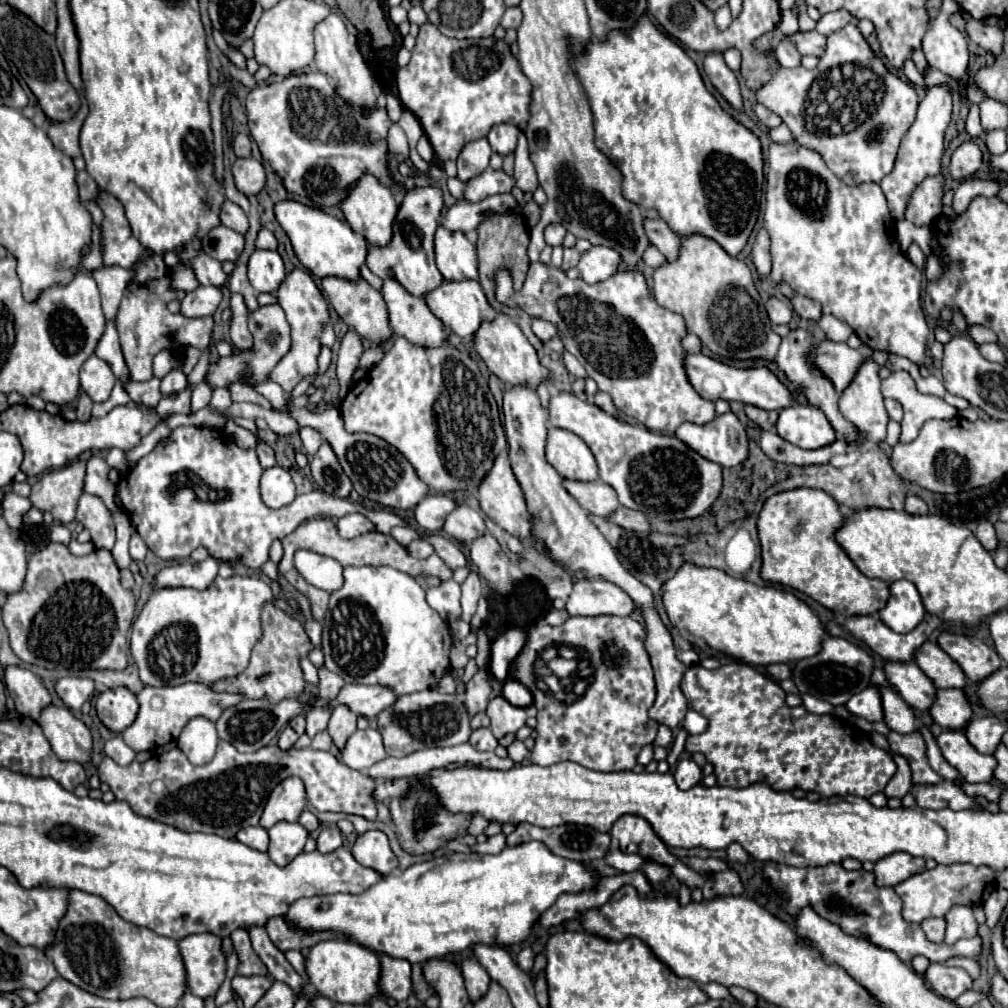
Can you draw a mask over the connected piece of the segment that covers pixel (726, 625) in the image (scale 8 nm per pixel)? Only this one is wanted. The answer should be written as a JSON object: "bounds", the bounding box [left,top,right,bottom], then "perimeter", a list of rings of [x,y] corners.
{"bounds":[662,564,826,666],"perimeter":[[[684,564],[674,578],[664,582],[662,590],[668,618],[684,640],[698,646],[700,650],[710,648],[750,666],[770,666],[776,662],[792,664],[800,658],[810,658],[812,654],[820,652],[820,642],[826,638],[824,622],[806,602],[794,594],[776,590],[774,586],[756,586],[744,578],[732,578],[716,568],[698,568]]]}

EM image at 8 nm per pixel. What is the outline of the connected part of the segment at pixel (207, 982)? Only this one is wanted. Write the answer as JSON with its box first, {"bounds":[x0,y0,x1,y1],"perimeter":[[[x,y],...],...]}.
{"bounds":[178,934,226,998],"perimeter":[[[190,934],[178,940],[186,968],[186,986],[200,998],[214,996],[226,978],[226,956],[214,934]]]}

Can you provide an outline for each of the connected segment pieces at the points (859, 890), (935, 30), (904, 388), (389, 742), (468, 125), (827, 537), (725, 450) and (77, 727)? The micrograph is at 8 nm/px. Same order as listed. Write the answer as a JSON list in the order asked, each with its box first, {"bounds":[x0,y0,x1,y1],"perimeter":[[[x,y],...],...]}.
[{"bounds":[764,862,958,962],"perimeter":[[[768,862],[764,876],[778,892],[778,898],[784,896],[784,906],[790,916],[796,916],[800,908],[810,904],[826,920],[840,924],[844,932],[854,936],[858,932],[866,936],[872,944],[896,952],[902,962],[910,962],[918,954],[926,956],[930,962],[944,962],[946,958],[958,954],[954,946],[948,946],[944,942],[928,942],[928,938],[924,938],[924,930],[920,930],[920,924],[906,922],[902,918],[900,896],[894,892],[894,888],[878,888],[874,884],[872,872],[848,872],[842,868],[842,864],[828,864],[822,868],[794,868],[778,862]]]},{"bounds":[922,14,968,80],"perimeter":[[[942,14],[930,20],[928,32],[922,38],[922,52],[926,56],[926,62],[934,68],[938,68],[940,72],[944,72],[946,76],[960,80],[968,68],[968,42],[964,38],[964,34],[960,30],[956,30],[948,18],[944,18]]]},{"bounds":[882,370,958,444],"perimeter":[[[906,370],[892,372],[886,380],[882,380],[882,394],[884,394],[884,398],[898,400],[904,408],[902,434],[900,434],[902,444],[912,442],[918,436],[918,432],[926,420],[930,420],[930,418],[952,420],[958,414],[958,410],[954,406],[946,404],[942,398],[920,394],[916,390],[912,376]]]},{"bounds":[378,690,472,756],"perimeter":[[[424,690],[400,696],[394,706],[378,714],[378,730],[384,738],[388,756],[408,756],[418,750],[436,746],[456,746],[468,742],[472,728],[470,716],[462,698],[456,694],[440,694],[438,690]]]},{"bounds":[398,22,532,162],"perimeter":[[[426,22],[420,26],[416,36],[416,46],[412,50],[412,58],[408,66],[398,70],[398,98],[400,102],[418,116],[426,138],[430,140],[434,154],[440,162],[456,160],[462,148],[468,142],[486,138],[488,130],[494,124],[510,122],[516,126],[526,126],[528,122],[528,106],[530,106],[530,92],[532,86],[524,72],[520,70],[518,60],[512,56],[510,48],[504,40],[496,38],[480,38],[480,40],[458,40],[446,38],[438,26]]]},{"bounds":[758,488,888,616],"perimeter":[[[796,488],[770,496],[758,518],[758,538],[762,546],[762,572],[766,582],[790,586],[814,598],[822,606],[842,616],[868,616],[880,612],[888,602],[888,582],[860,574],[844,548],[836,542],[836,530],[846,516],[840,504],[824,490]]]},{"bounds":[676,412,748,468],"perimeter":[[[732,412],[720,414],[712,422],[702,424],[702,426],[692,424],[692,422],[684,422],[676,430],[676,436],[682,442],[686,442],[692,450],[696,450],[700,456],[704,456],[704,458],[708,458],[712,462],[718,462],[724,468],[734,468],[734,466],[742,464],[748,458],[748,436],[746,436],[746,430],[744,430],[742,422],[736,418],[736,414],[732,414]]]},{"bounds":[38,704,92,764],"perimeter":[[[48,704],[38,718],[52,750],[60,760],[76,760],[86,764],[92,756],[90,730],[68,710],[56,704]]]}]

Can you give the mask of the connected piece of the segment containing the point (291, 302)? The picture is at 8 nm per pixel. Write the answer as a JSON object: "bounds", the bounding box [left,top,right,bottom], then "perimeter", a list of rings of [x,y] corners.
{"bounds":[268,268,330,394],"perimeter":[[[294,268],[290,274],[286,274],[284,282],[276,290],[276,298],[278,298],[280,306],[284,308],[286,318],[288,318],[290,328],[292,328],[292,348],[278,362],[278,366],[272,370],[272,374],[268,374],[268,380],[280,384],[286,394],[292,394],[292,388],[306,374],[314,374],[316,368],[318,368],[318,364],[316,364],[316,358],[318,358],[318,352],[320,352],[318,336],[320,336],[322,326],[330,320],[330,316],[328,316],[328,304],[326,304],[322,292],[318,290],[318,286],[310,278],[310,274],[306,274],[300,268]]]}

